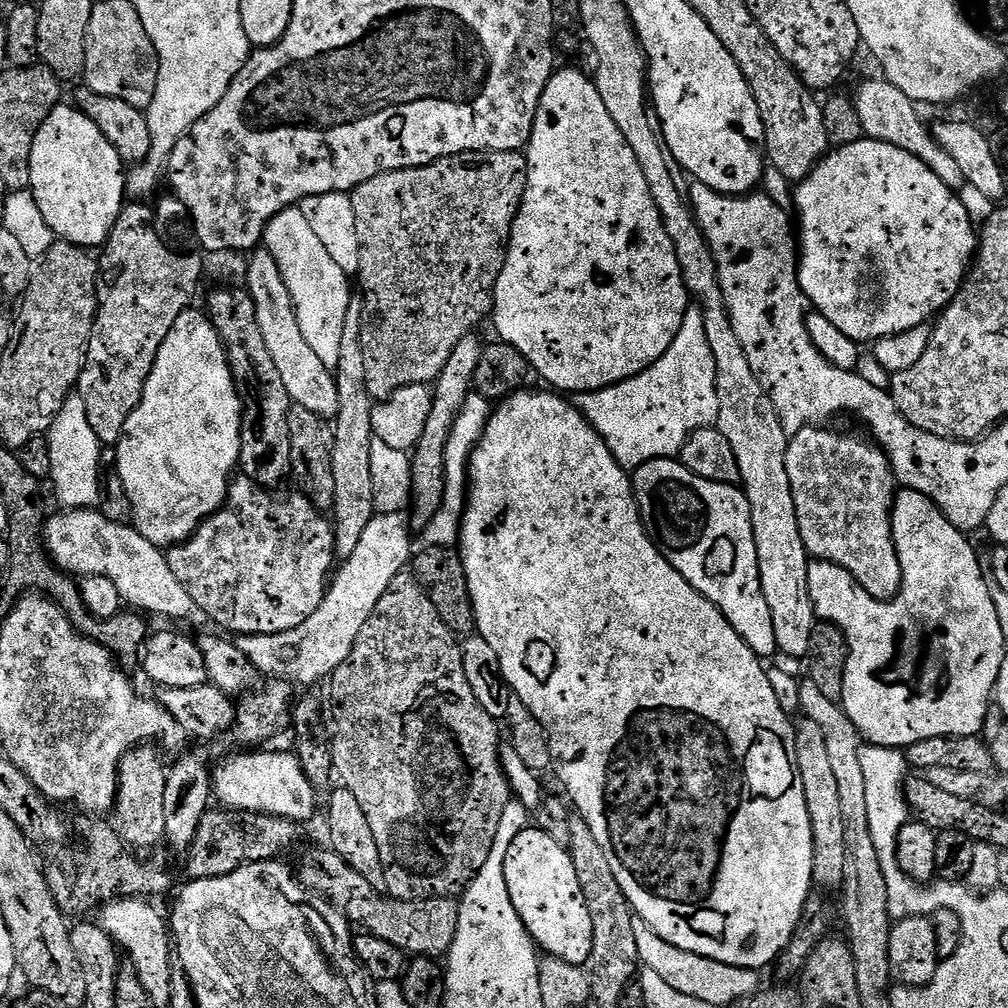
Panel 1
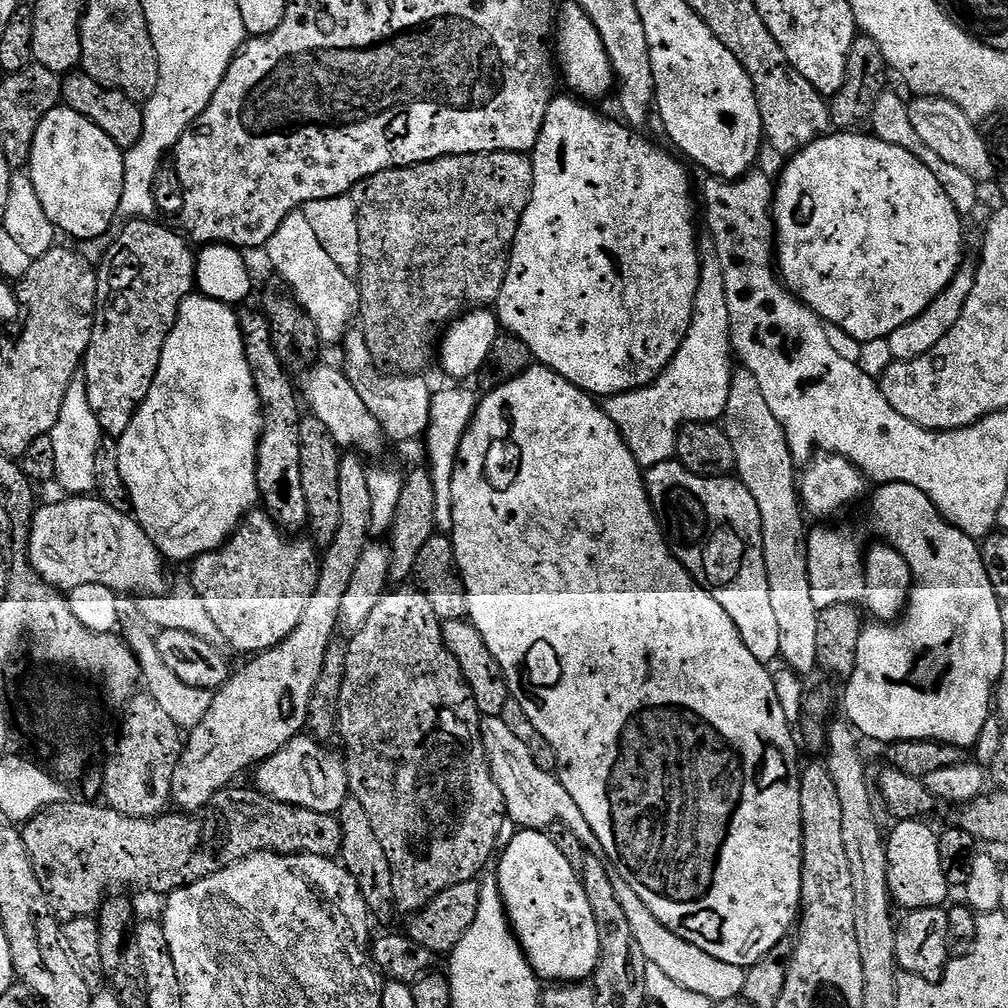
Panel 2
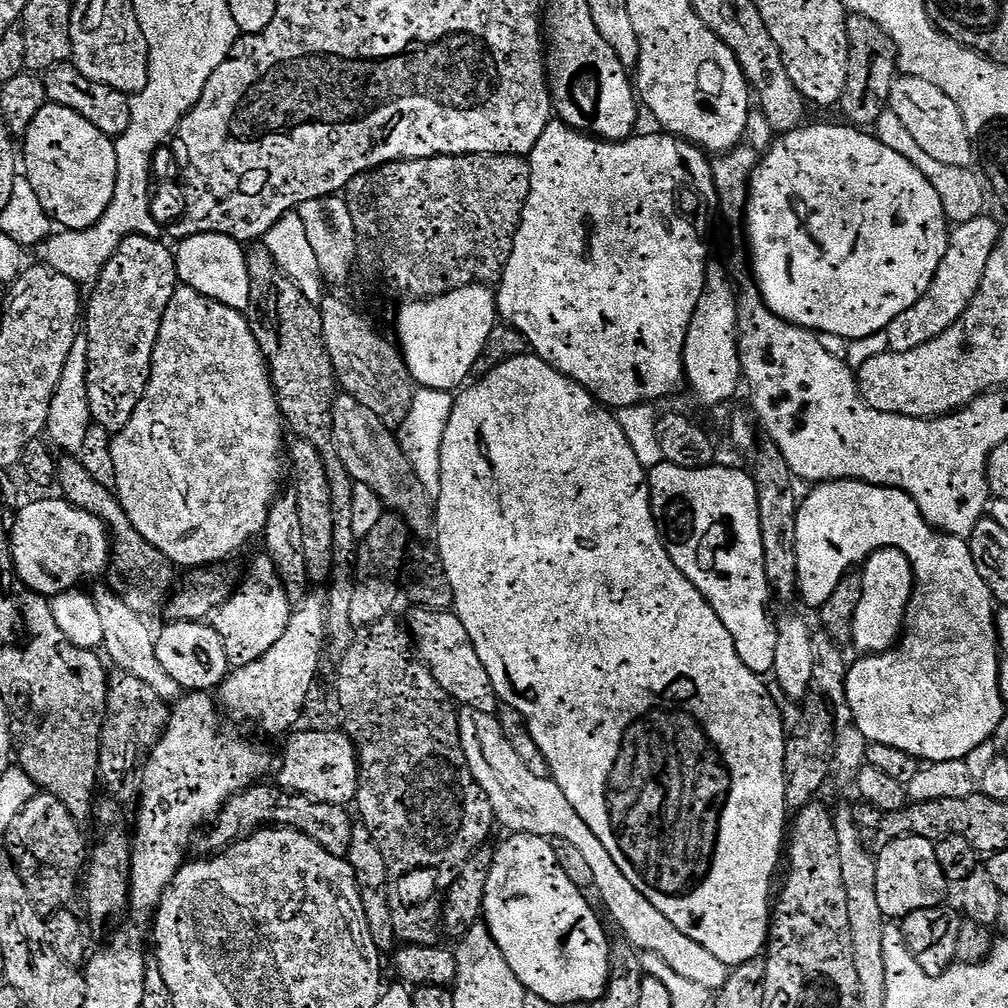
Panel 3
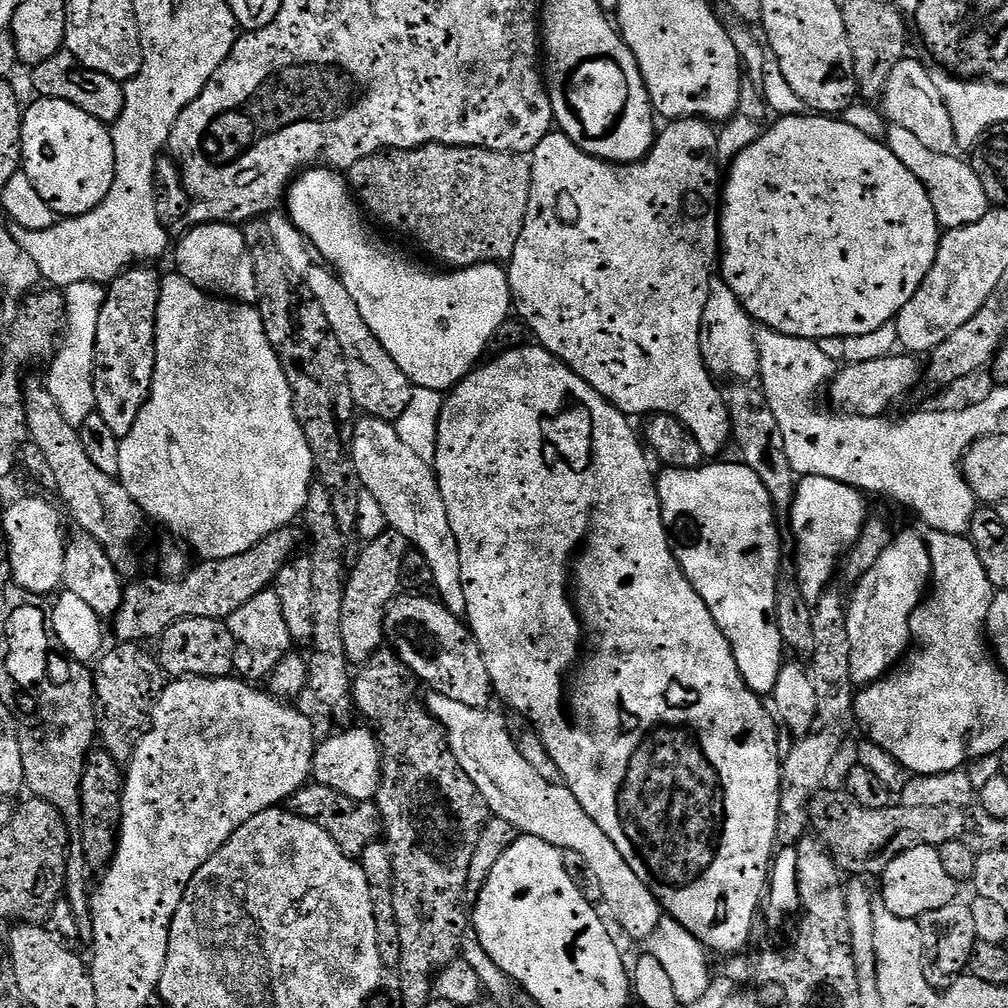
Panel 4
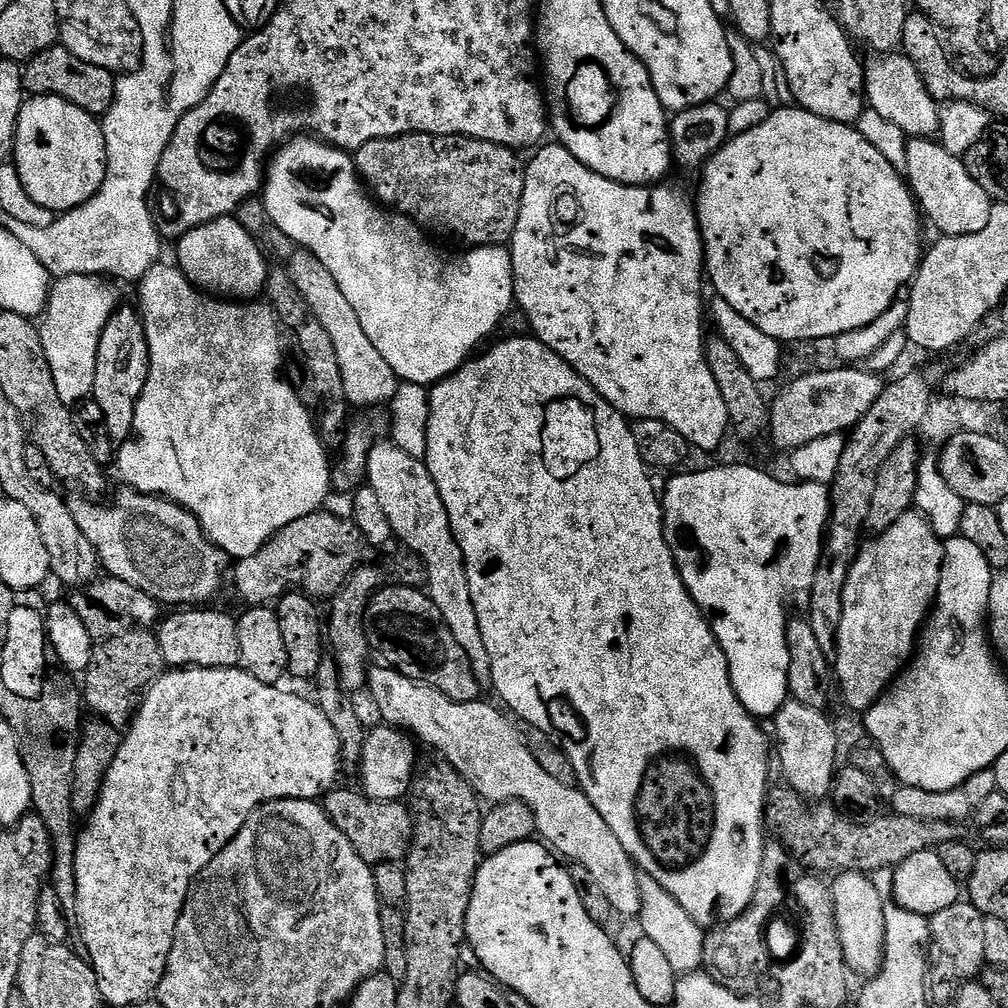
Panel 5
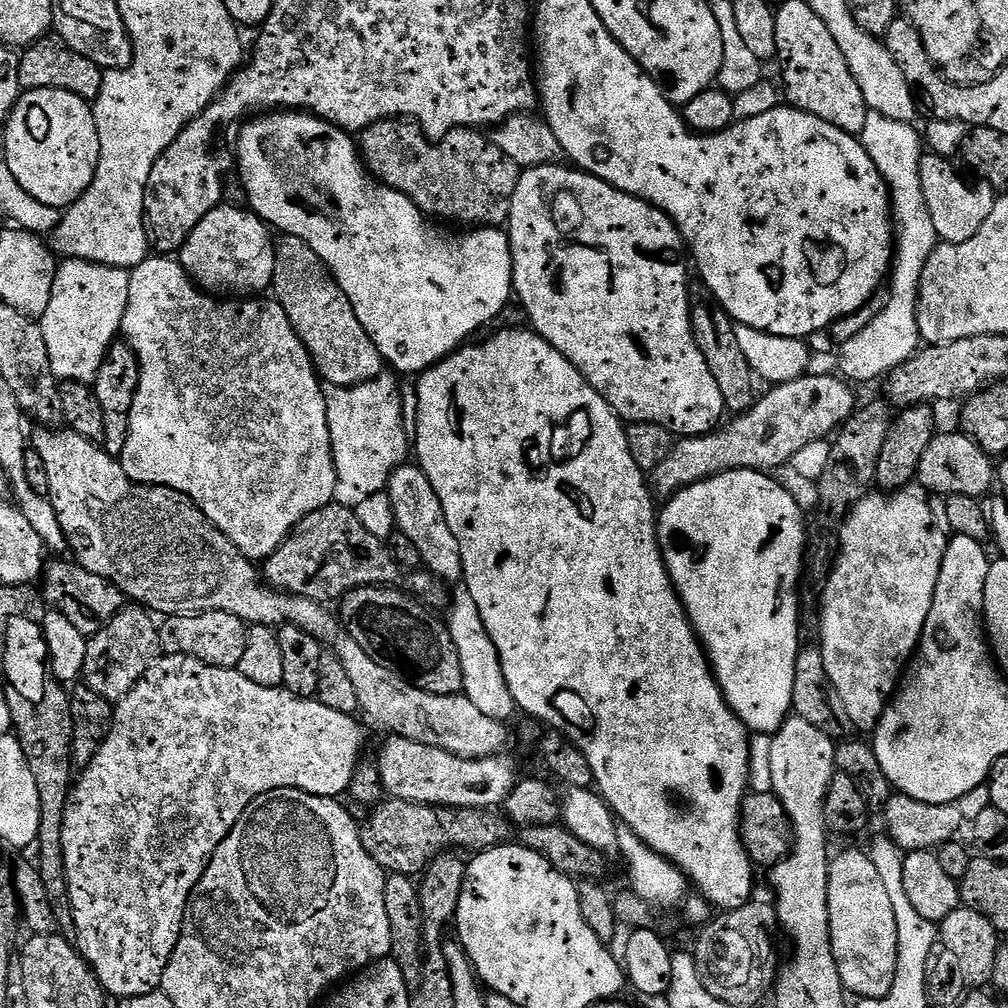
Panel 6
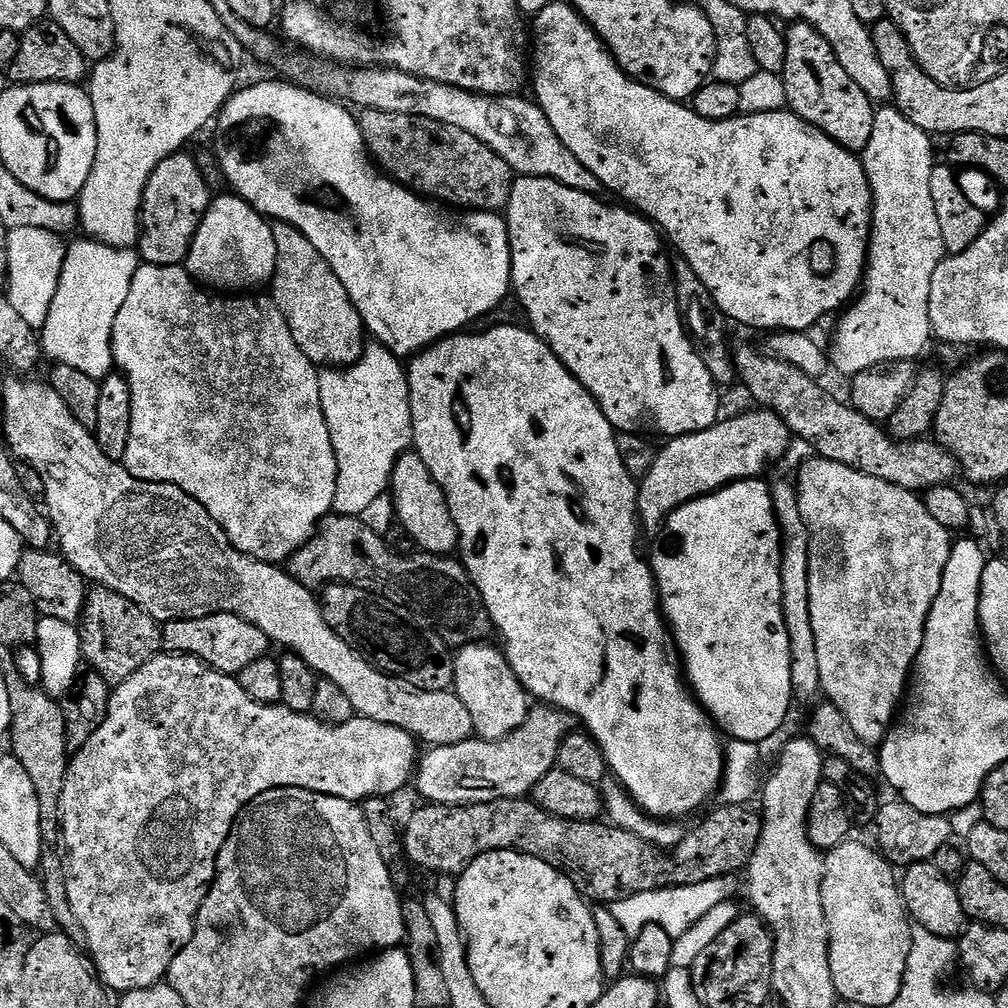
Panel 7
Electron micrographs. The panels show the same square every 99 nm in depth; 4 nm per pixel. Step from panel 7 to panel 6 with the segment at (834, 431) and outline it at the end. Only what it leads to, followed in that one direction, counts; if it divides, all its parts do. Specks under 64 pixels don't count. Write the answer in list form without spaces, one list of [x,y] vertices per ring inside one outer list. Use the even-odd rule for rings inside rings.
[[[941,431],[930,442],[930,446],[926,446],[926,454],[922,454],[918,484],[921,484],[926,491],[933,492],[931,494],[933,497],[975,496],[984,498],[992,492],[990,491],[992,484],[994,488],[997,480],[998,468],[993,457],[984,452],[982,446],[978,446],[978,442],[963,431]]]

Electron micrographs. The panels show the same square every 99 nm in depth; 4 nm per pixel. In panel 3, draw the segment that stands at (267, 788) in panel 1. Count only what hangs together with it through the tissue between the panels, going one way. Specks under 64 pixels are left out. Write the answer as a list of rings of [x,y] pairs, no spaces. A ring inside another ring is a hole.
[[[297,731],[284,756],[284,765],[280,768],[279,787],[294,792],[298,796],[308,796],[312,800],[321,800],[327,804],[351,805],[356,799],[356,791],[360,789],[360,761],[356,745],[347,731],[332,733],[314,733]]]

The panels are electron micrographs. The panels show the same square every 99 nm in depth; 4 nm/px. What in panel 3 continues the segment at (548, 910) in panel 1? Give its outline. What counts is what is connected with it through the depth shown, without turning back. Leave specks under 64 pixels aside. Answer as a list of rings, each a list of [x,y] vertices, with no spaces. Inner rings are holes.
[[[525,832],[507,837],[509,840],[495,849],[490,878],[486,878],[483,923],[488,925],[498,950],[510,962],[510,970],[532,995],[548,1004],[592,1004],[603,1001],[612,976],[612,944],[604,933],[604,924],[588,905],[585,893],[570,878],[556,857],[551,839]]]

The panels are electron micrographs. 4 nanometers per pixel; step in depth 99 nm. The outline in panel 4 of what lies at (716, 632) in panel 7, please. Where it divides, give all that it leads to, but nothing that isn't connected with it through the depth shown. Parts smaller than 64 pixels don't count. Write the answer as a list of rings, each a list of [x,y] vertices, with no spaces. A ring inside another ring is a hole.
[[[708,462],[699,468],[664,468],[659,473],[656,489],[660,499],[660,509],[662,510],[662,522],[664,529],[668,531],[668,538],[672,542],[672,552],[676,555],[676,561],[680,564],[680,569],[686,574],[686,578],[694,586],[694,590],[706,602],[710,614],[714,614],[714,622],[718,622],[718,630],[726,634],[726,642],[730,642],[734,662],[738,662],[738,670],[756,695],[764,698],[772,693],[774,686],[778,682],[778,674],[786,663],[786,649],[784,639],[780,637],[780,631],[776,625],[776,578],[780,574],[782,561],[780,561],[780,532],[776,529],[778,517],[776,509],[772,506],[770,494],[766,494],[766,486],[762,486],[762,478],[754,474],[754,470],[747,468],[742,462],[736,464],[716,464],[720,462]],[[801,476],[796,486],[796,497],[792,503],[790,521],[796,535],[796,564],[794,571],[802,586],[806,602],[815,606],[822,593],[833,583],[832,575],[837,575],[842,557],[858,538],[870,509],[864,505],[865,493],[848,484],[834,482],[834,478]]]

